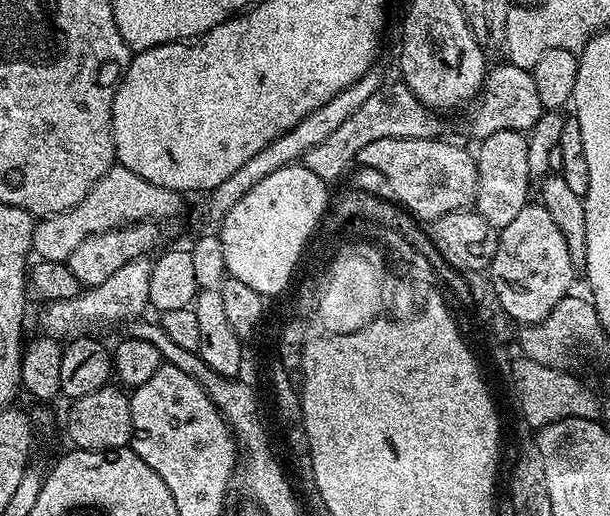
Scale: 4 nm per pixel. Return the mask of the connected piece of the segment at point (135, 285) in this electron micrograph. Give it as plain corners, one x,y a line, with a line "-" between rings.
149,257
137,258
124,268
112,272
104,284
83,289
74,298
49,303
42,314
42,326
47,335
59,340
81,338
94,332
97,326
114,326
117,322
129,324
143,317
142,309
150,306
148,280
152,262

